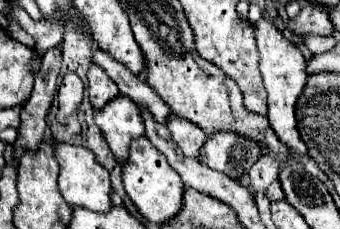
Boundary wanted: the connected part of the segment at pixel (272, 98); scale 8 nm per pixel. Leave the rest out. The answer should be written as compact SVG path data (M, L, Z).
M261 18L253 24L253 28L255 28L257 48L259 48L259 70L263 76L265 90L269 94L269 112L267 112L269 124L285 146L297 150L299 154L307 154L307 148L301 142L301 136L297 132L297 122L295 122L295 102L307 82L307 72L305 72L307 62L305 62L303 54L299 52L299 48L295 44L291 44L283 36L283 32L275 28L275 24L271 20Z

